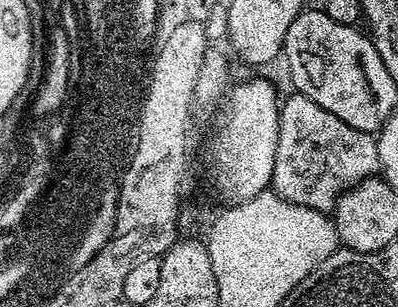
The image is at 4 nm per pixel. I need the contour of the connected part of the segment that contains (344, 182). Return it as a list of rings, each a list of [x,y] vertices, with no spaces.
[[[292,93],[288,100],[279,104],[278,117],[278,149],[274,153],[274,173],[272,174],[271,190],[278,197],[290,201],[294,205],[309,207],[325,213],[335,208],[341,195],[352,187],[356,187],[364,179],[371,179],[380,170],[378,161],[378,145],[376,135],[370,131],[359,131],[346,121],[338,121],[334,113],[326,113],[322,105],[314,105],[310,97]]]

